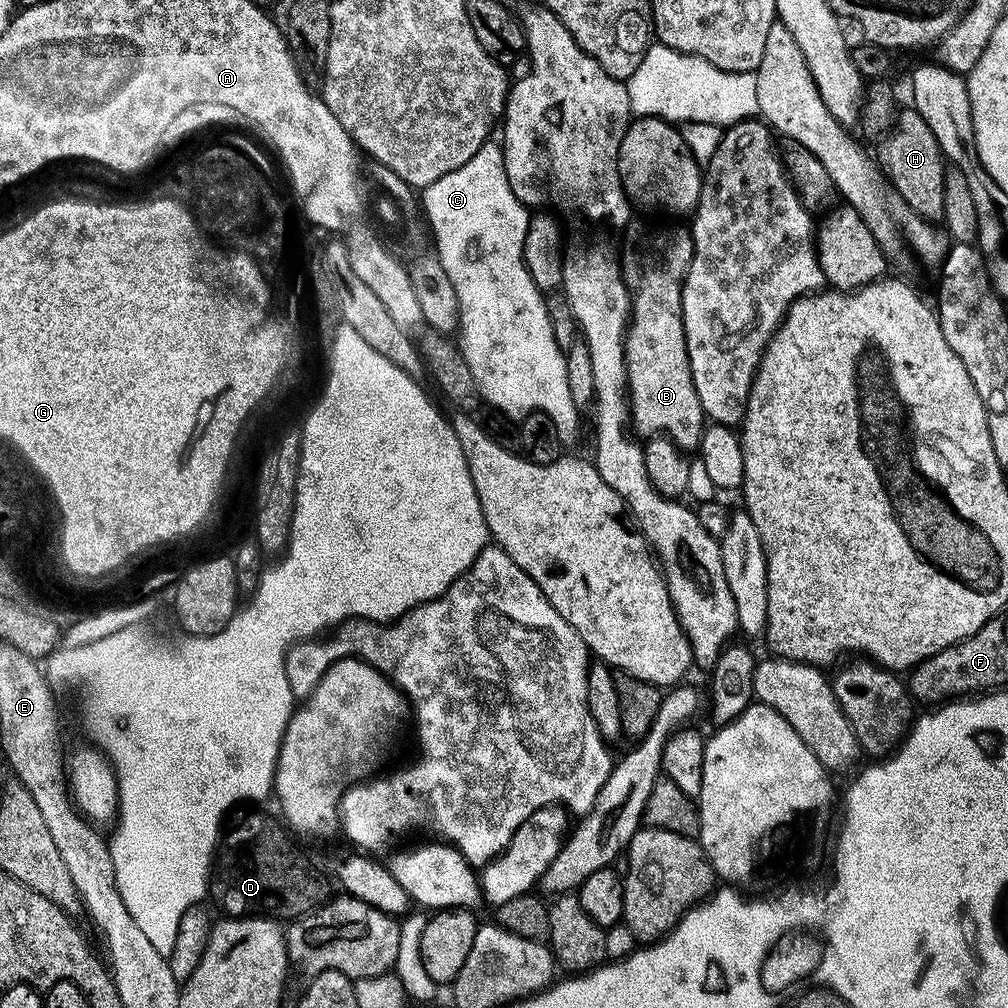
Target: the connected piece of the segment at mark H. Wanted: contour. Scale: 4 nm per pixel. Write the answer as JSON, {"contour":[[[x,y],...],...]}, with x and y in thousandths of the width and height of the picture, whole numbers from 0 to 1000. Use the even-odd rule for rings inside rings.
{"contour":[[[905,105],[899,106],[900,108],[897,111],[894,110],[892,114],[889,115],[887,120],[887,126],[880,132],[879,135],[875,139],[872,140],[871,146],[873,146],[873,159],[872,162],[875,164],[877,162],[876,170],[879,172],[881,170],[881,175],[883,178],[885,178],[885,183],[887,186],[889,186],[889,190],[891,193],[894,194],[895,197],[898,198],[899,201],[902,202],[904,209],[908,211],[908,213],[916,214],[918,216],[933,216],[936,215],[937,212],[937,173],[938,170],[938,160],[937,158],[937,153],[934,151],[932,147],[931,141],[928,139],[927,133],[924,132],[923,126],[915,119],[914,113],[911,113],[908,108]]]}

